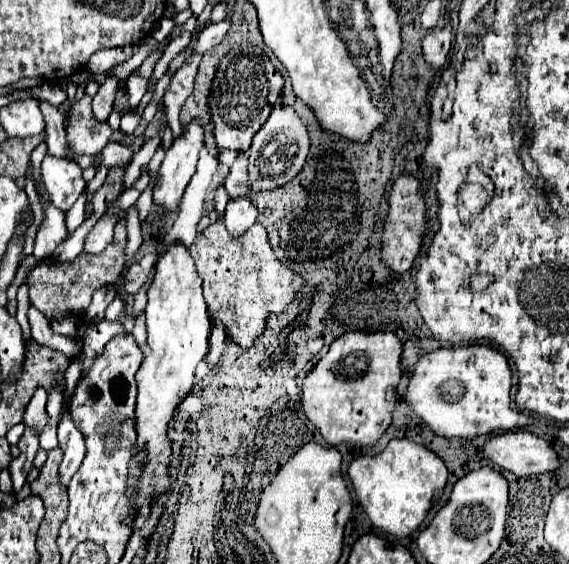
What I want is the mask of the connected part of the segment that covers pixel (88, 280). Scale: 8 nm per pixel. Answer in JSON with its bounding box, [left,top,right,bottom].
[27,224,127,322]

